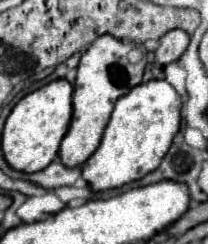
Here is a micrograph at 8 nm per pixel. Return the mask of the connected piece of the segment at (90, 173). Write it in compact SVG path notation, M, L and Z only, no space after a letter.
M166 80L142 82L126 96L118 98L110 122L104 128L100 146L82 166L82 178L88 182L90 190L100 192L120 188L156 170L178 132L180 110L182 100Z

